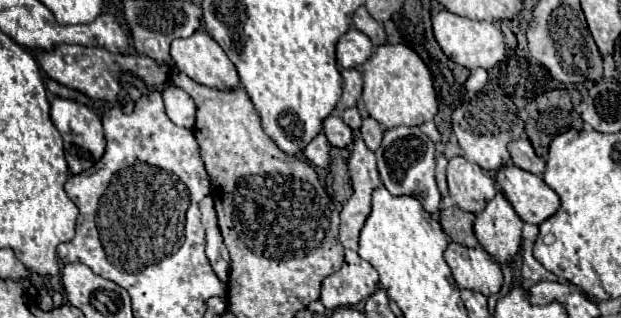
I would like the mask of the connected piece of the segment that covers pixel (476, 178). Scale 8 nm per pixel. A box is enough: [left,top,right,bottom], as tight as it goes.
[447,156,497,212]

